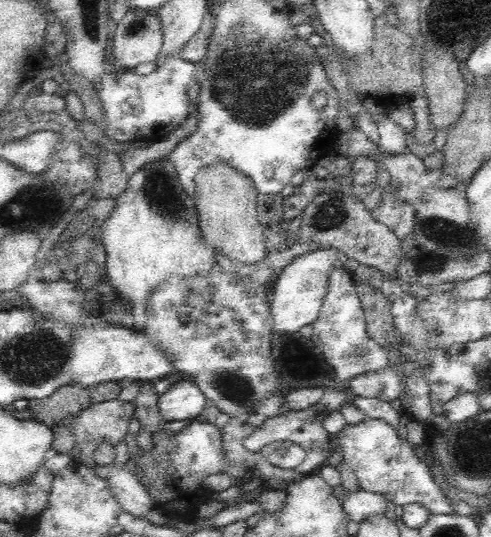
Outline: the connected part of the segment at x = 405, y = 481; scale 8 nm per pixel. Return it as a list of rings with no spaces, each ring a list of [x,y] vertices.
[[[364,418],[354,425],[345,427],[334,435],[336,447],[343,453],[343,461],[356,474],[359,487],[366,491],[386,496],[387,501],[396,505],[407,506],[408,503],[420,503],[429,513],[449,514],[453,512],[452,504],[442,489],[434,481],[430,467],[424,464],[406,439],[398,437],[397,428],[382,419]]]

